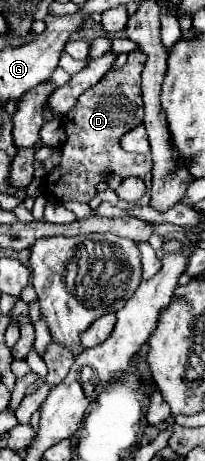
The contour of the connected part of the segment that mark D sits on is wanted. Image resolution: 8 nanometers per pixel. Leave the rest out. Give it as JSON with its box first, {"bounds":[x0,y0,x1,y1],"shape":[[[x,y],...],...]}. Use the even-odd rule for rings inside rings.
{"bounds":[46,51,152,209],"shape":[[[130,51],[128,59],[120,71],[108,71],[104,75],[104,79],[100,79],[100,83],[96,83],[94,87],[84,91],[80,95],[76,107],[72,107],[72,111],[68,111],[68,115],[64,119],[64,129],[66,129],[68,139],[62,145],[62,163],[46,177],[46,191],[50,191],[54,199],[58,199],[62,203],[64,201],[88,203],[94,195],[108,199],[104,191],[110,187],[110,203],[116,207],[122,207],[122,209],[132,209],[134,207],[132,203],[120,201],[114,193],[114,189],[122,183],[122,179],[126,179],[130,175],[144,179],[146,187],[150,191],[150,187],[152,187],[152,159],[140,157],[134,153],[124,153],[124,149],[118,147],[118,141],[126,131],[132,131],[132,127],[138,127],[144,123],[144,103],[142,103],[142,93],[140,93],[140,71],[144,67],[144,61],[146,61],[146,55],[142,51]],[[104,171],[112,171],[114,177],[110,177],[110,181],[108,181],[108,177],[104,177]]]}

